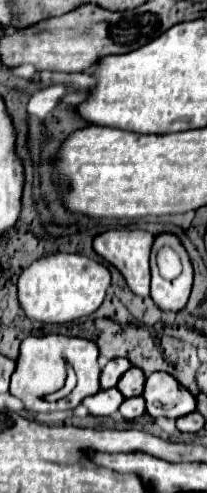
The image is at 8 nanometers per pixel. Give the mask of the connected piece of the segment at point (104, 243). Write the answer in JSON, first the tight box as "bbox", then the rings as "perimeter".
{"bbox":[93,229,153,295],"perimeter":[[[111,229],[93,239],[93,249],[113,263],[135,295],[149,295],[149,255],[153,235],[143,229]]]}

